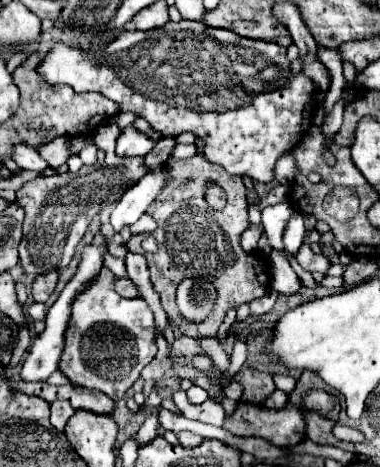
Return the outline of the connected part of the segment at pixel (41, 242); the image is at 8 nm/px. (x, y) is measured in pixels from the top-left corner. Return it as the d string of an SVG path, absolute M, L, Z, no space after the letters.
M114 118L94 130L92 140L98 142L98 148L106 152L104 162L82 166L76 174L64 172L48 178L34 178L16 190L16 202L26 210L24 238L20 242L20 266L26 274L48 274L68 266L78 242L82 240L92 218L104 208L104 202L118 202L126 190L130 190L144 174L148 174L142 156L116 156L114 150L120 132L122 130Z

